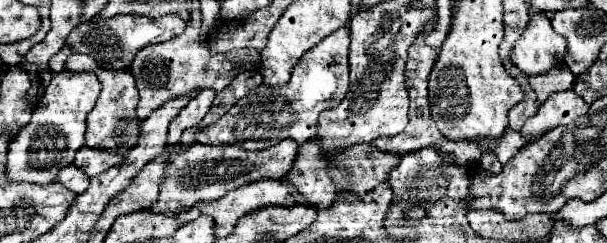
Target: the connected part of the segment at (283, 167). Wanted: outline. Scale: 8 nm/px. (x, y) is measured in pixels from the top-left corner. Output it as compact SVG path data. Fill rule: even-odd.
M284 139L264 151L246 151L230 145L212 147L192 143L184 151L170 153L170 169L162 181L158 201L150 207L154 213L182 213L182 209L194 207L198 201L216 201L224 193L242 187L258 179L284 179L296 159L296 141Z

